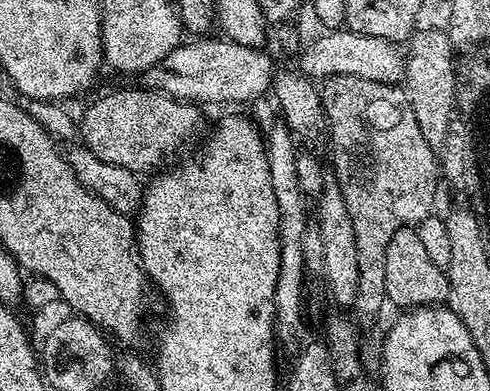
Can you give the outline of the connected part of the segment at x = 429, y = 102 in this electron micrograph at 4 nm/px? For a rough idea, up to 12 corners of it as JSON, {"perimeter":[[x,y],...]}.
{"perimeter":[[443,29],[405,47],[405,99],[425,141],[446,144],[455,58]]}

